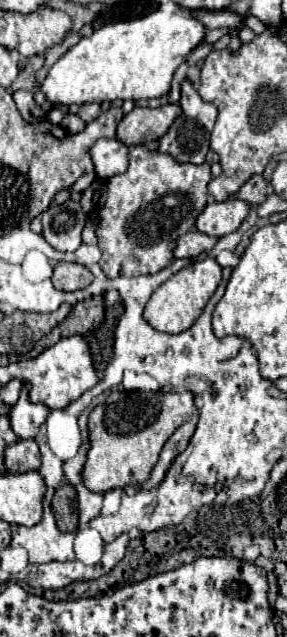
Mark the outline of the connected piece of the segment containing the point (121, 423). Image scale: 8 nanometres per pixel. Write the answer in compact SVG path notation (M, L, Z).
M113 392L113 400L95 406L89 414L91 450L87 452L83 468L85 486L103 494L113 488L127 488L131 480L133 484L143 484L157 464L169 436L195 412L197 406L193 392Z

